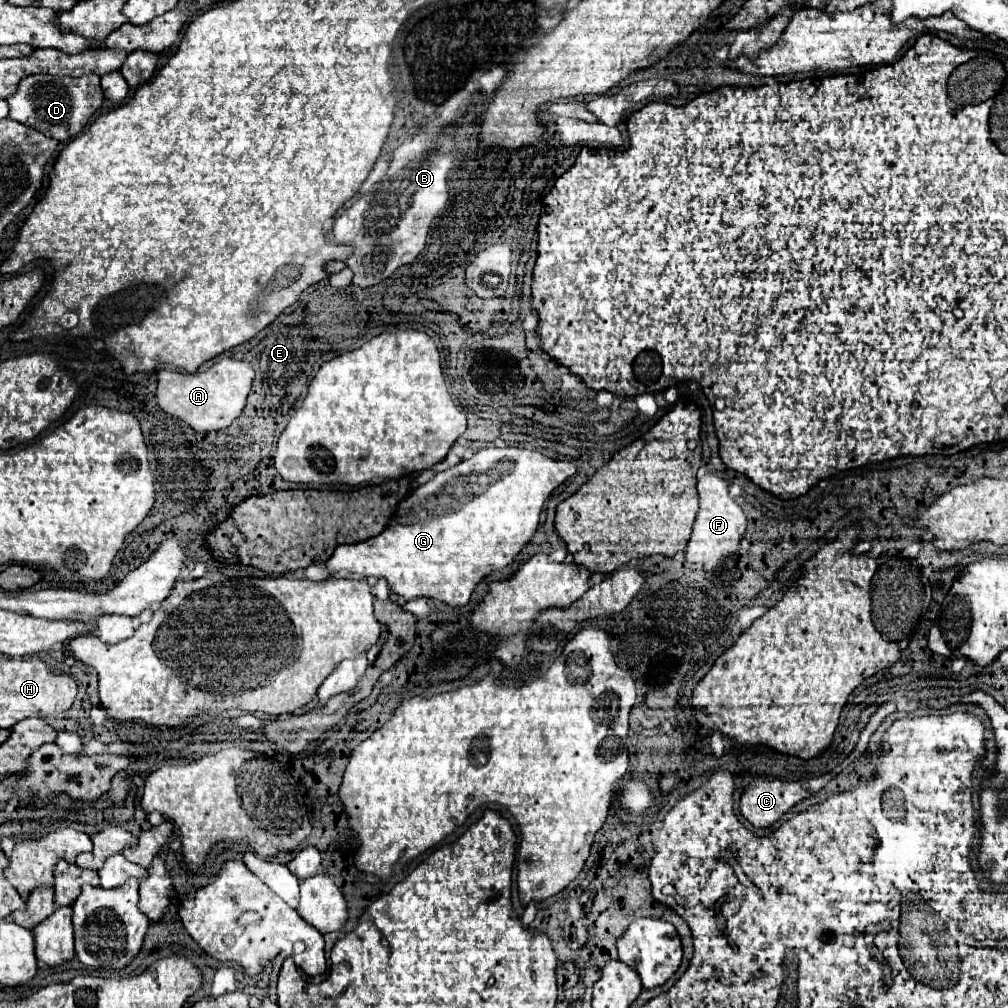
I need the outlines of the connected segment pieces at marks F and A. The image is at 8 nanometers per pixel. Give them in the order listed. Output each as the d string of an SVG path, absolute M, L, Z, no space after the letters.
M705 473L701 475L699 483L699 513L693 525L693 535L687 543L685 557L689 563L699 565L707 573L713 573L721 567L723 559L731 557L739 549L739 541L743 539L743 533L747 529L747 519L741 507L729 497L729 483L715 473Z
M221 357L207 371L179 373L171 369L161 369L157 377L159 377L155 391L157 405L167 415L181 415L181 421L185 421L193 431L209 433L209 431L227 429L241 415L245 399L251 391L255 371L245 361Z

